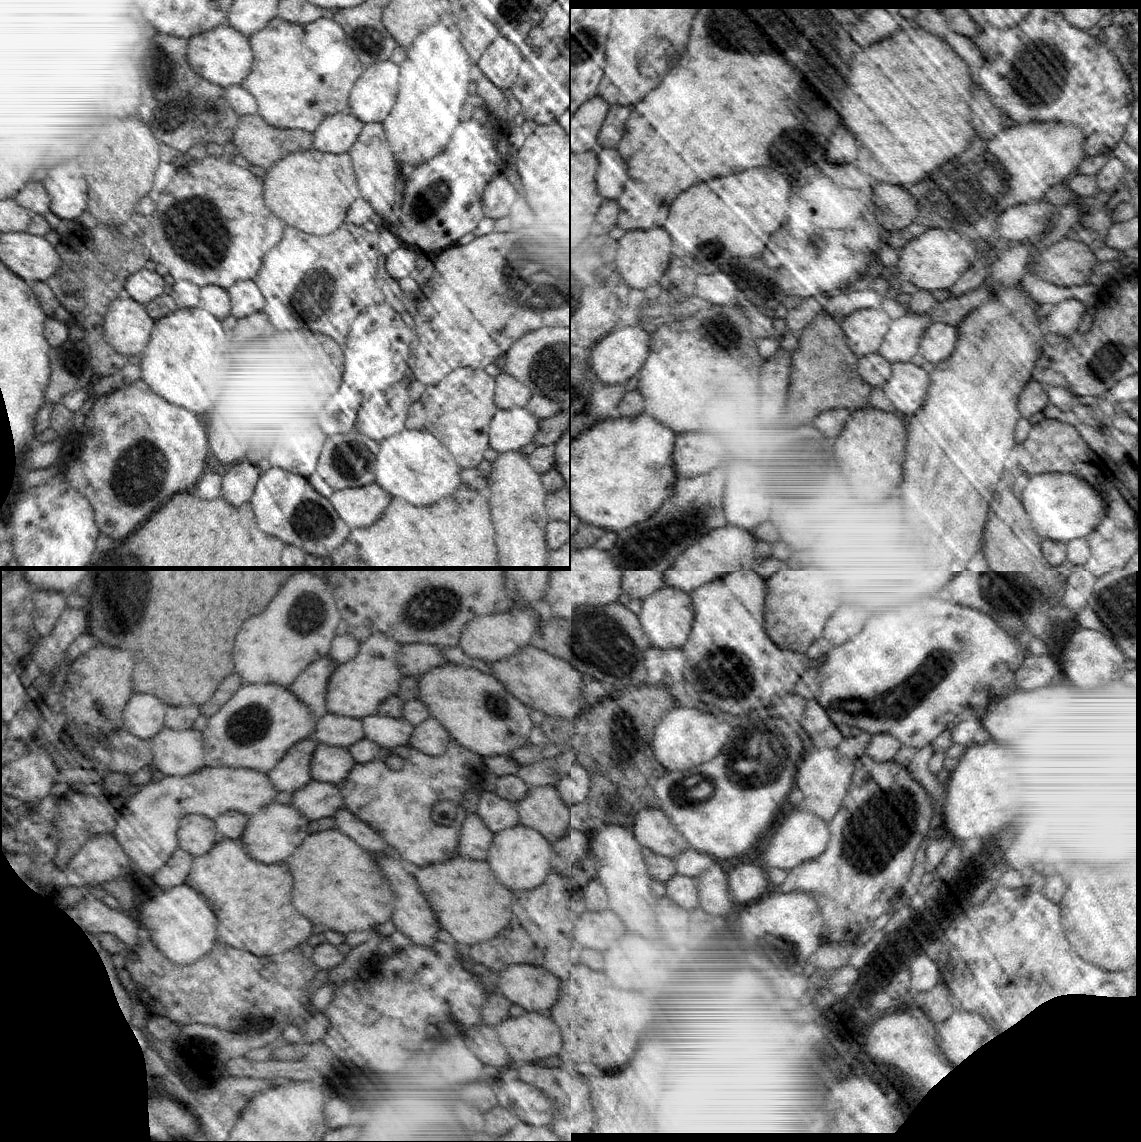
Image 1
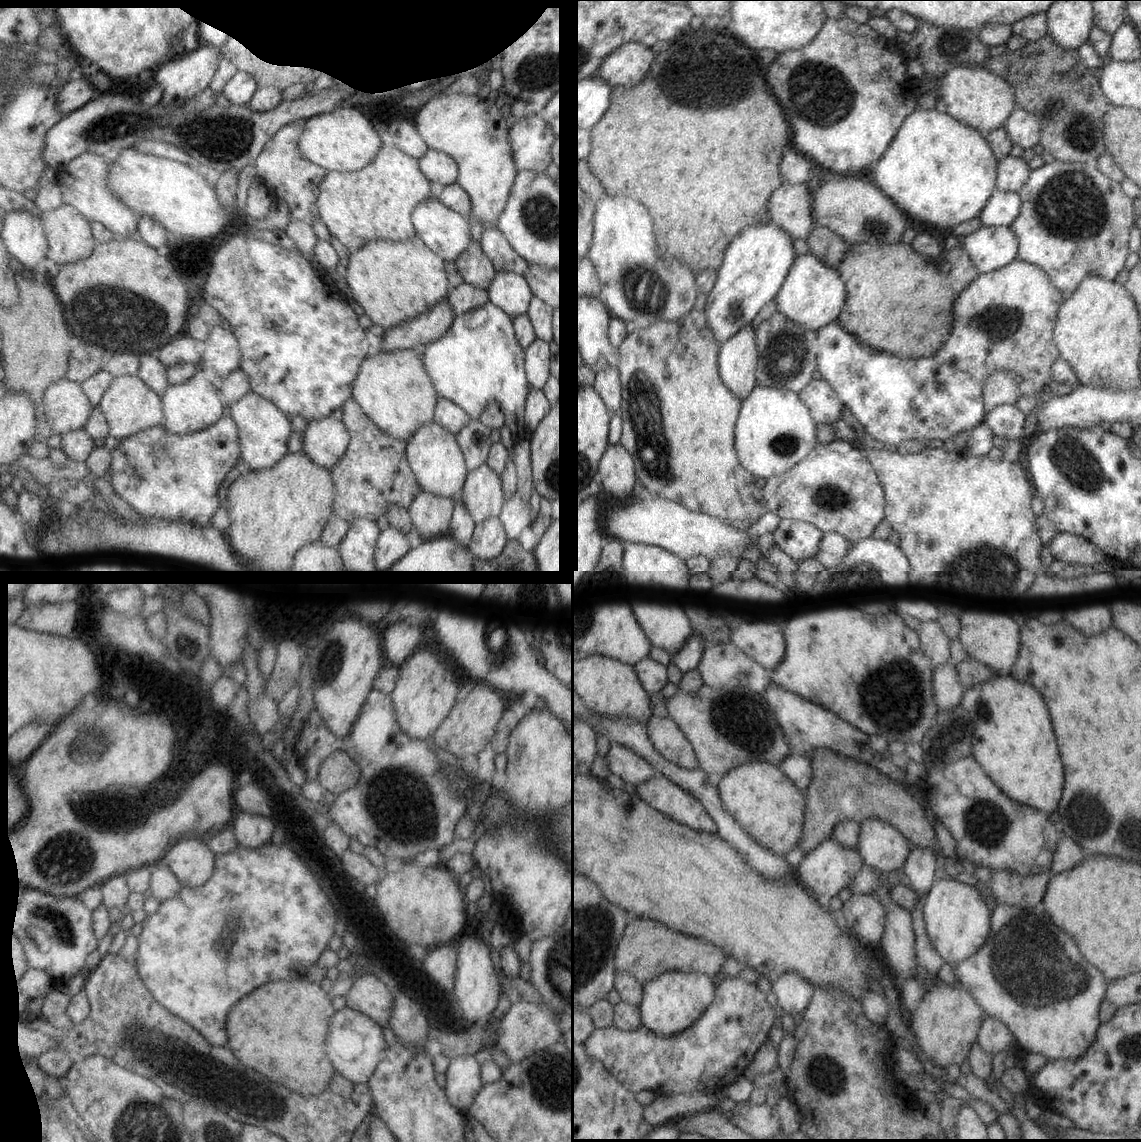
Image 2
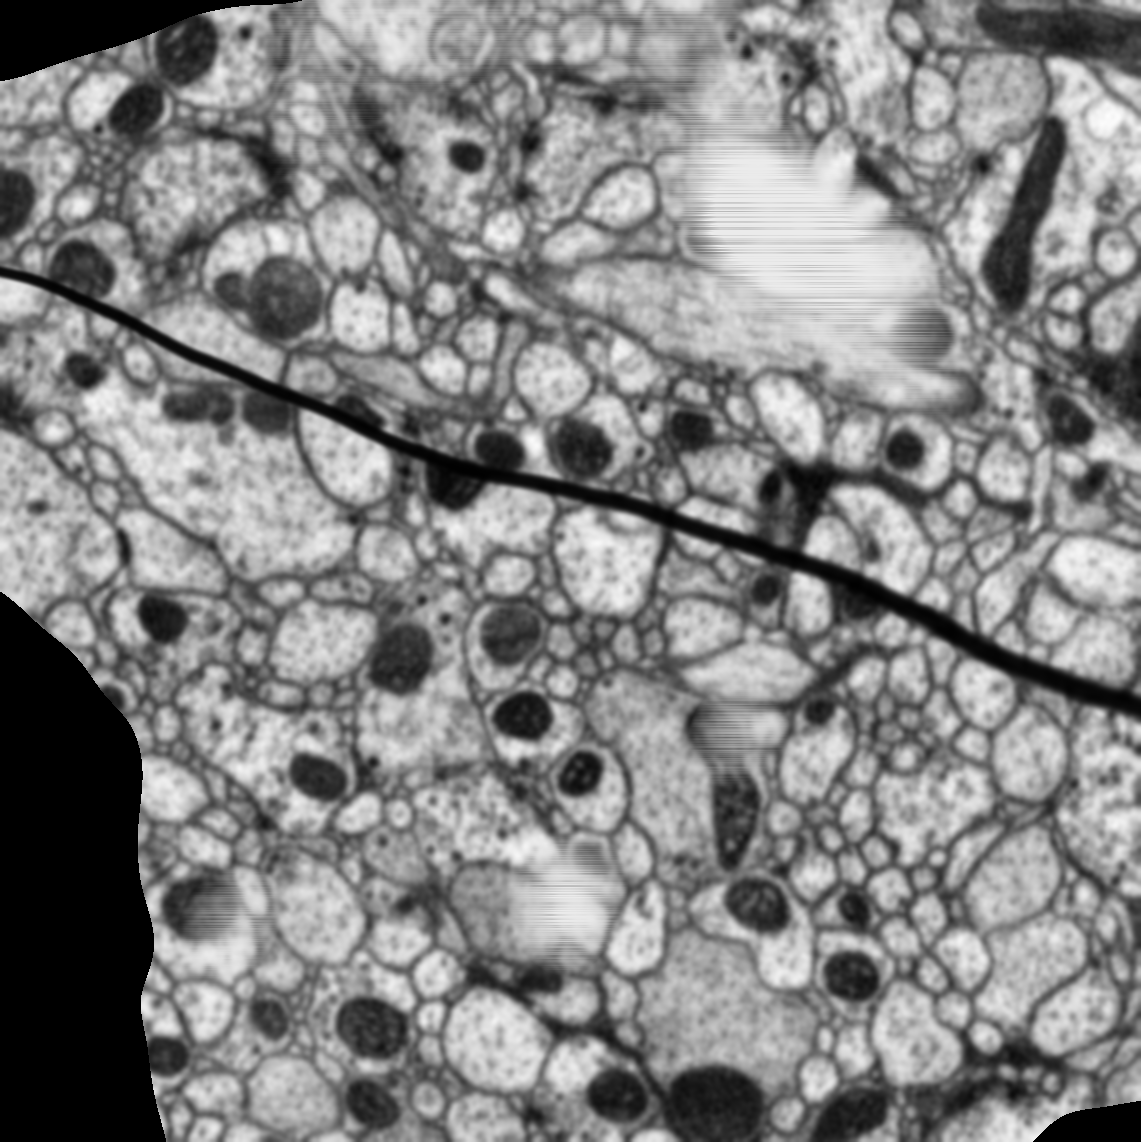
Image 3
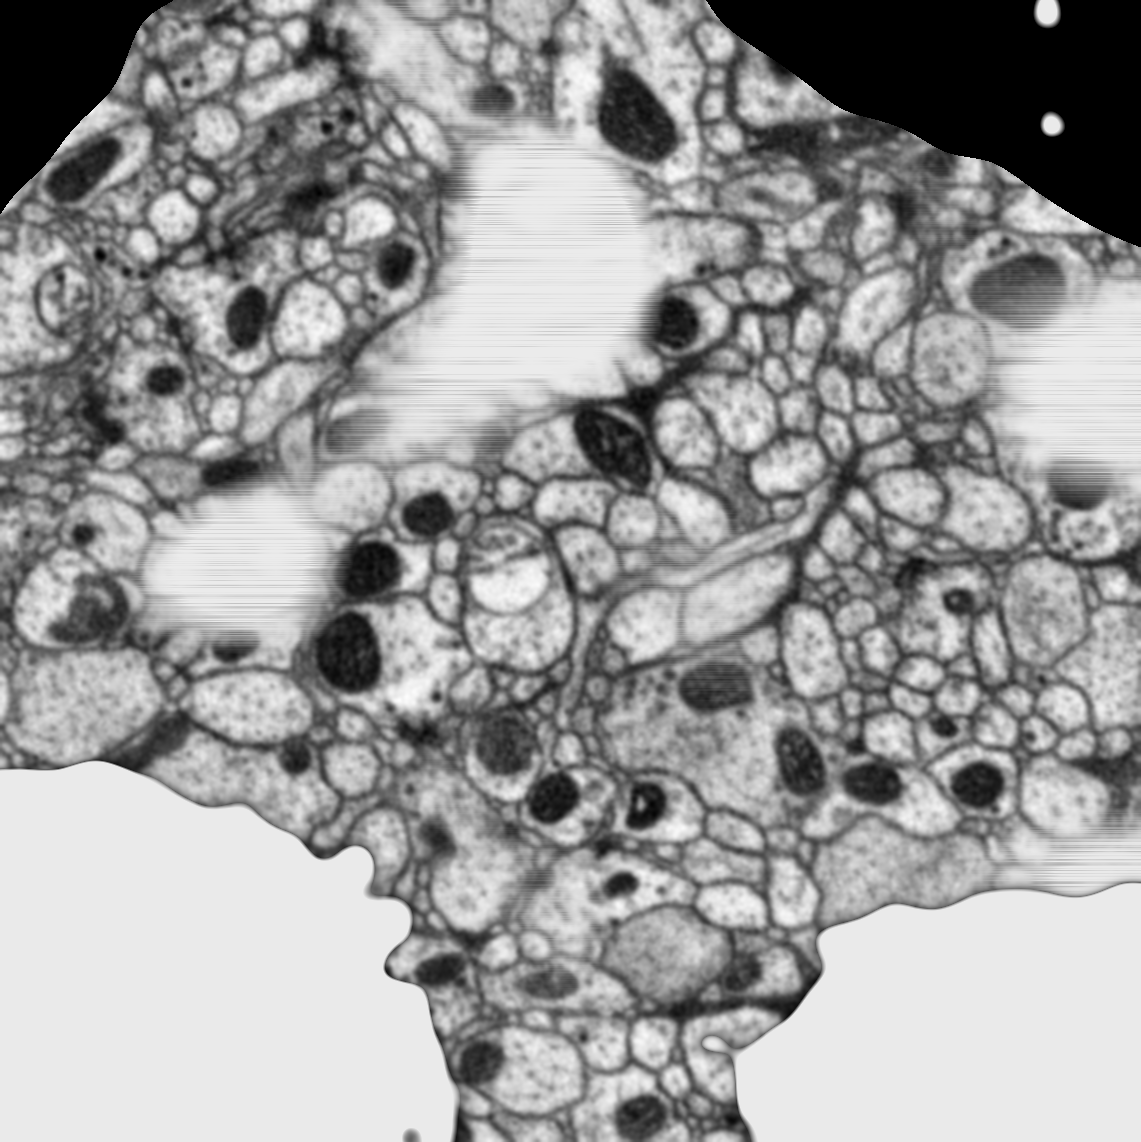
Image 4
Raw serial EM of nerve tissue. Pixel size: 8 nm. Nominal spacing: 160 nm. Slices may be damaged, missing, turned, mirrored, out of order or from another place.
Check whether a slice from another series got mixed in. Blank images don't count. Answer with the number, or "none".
none

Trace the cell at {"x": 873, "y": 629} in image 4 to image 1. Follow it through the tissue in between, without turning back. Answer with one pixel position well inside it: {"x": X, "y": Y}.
{"x": 386, "y": 732}

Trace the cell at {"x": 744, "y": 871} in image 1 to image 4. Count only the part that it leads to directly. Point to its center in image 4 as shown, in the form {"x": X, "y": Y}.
{"x": 748, "y": 341}

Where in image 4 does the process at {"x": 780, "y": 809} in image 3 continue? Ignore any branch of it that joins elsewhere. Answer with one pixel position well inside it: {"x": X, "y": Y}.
{"x": 827, "y": 718}

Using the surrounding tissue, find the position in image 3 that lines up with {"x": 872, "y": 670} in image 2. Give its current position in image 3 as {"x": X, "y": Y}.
{"x": 481, "y": 488}

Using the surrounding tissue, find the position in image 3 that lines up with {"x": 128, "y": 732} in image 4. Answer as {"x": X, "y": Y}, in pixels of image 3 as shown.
{"x": 236, "y": 390}

